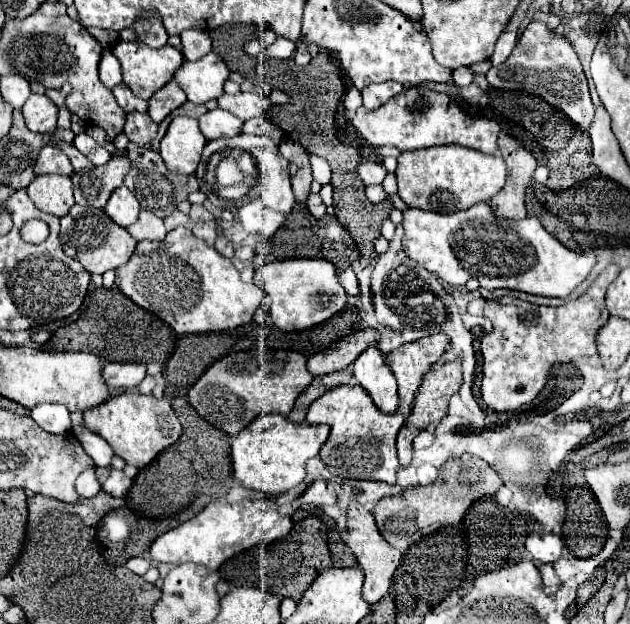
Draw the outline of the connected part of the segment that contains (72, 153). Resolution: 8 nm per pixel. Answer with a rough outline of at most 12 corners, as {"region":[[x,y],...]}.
{"region":[[47,135],[47,145],[61,147],[73,164],[73,173],[93,169],[95,165],[81,155],[75,145],[55,143]]}

